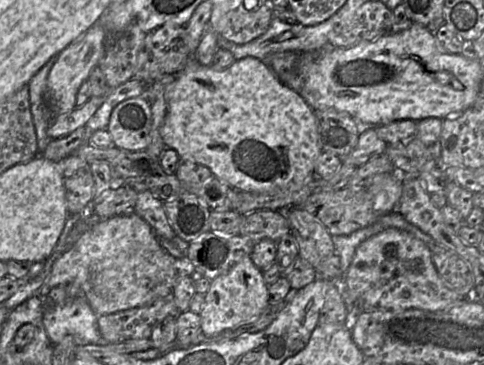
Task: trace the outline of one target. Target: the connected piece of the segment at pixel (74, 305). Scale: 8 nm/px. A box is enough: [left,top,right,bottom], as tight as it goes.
[43,296,106,346]

